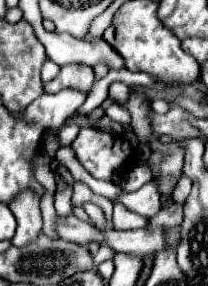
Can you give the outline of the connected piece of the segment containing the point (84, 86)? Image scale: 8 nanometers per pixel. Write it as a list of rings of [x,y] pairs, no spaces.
[[[74,63],[74,65],[62,67],[54,81],[44,83],[44,89],[46,89],[46,93],[58,93],[58,91],[62,91],[62,87],[78,87],[78,91],[88,93],[92,89],[92,83],[94,83],[92,67]]]

